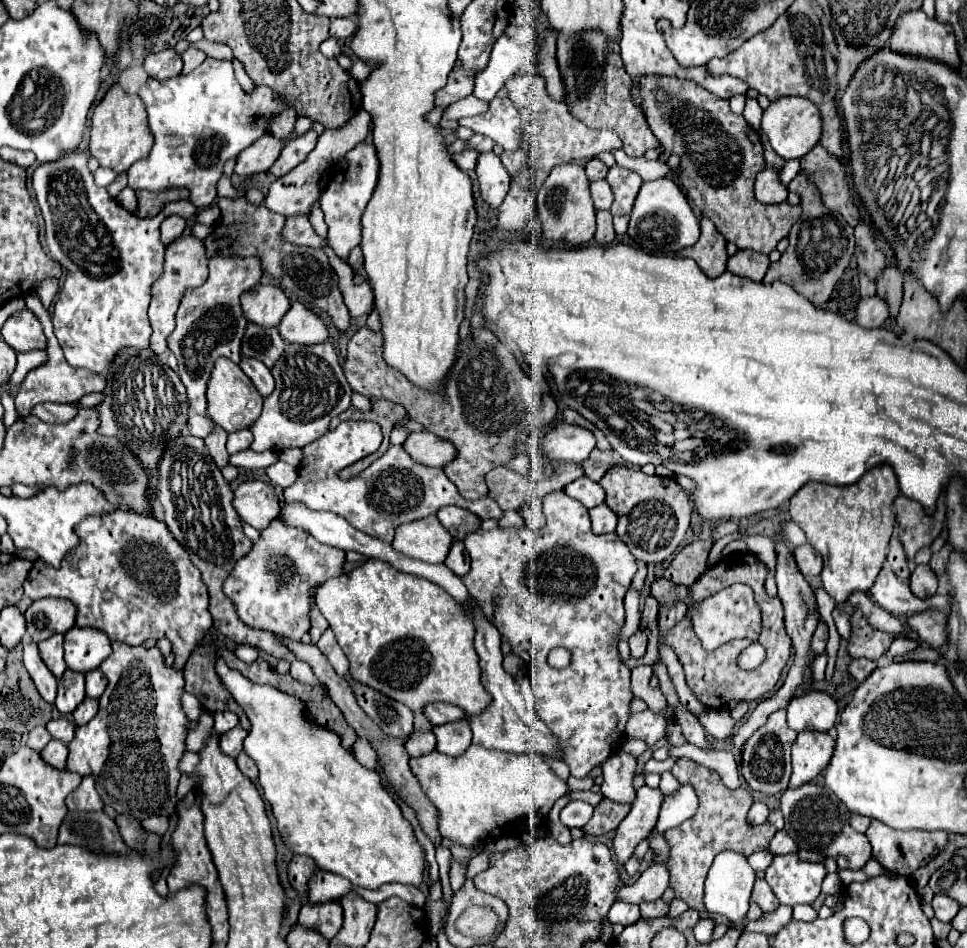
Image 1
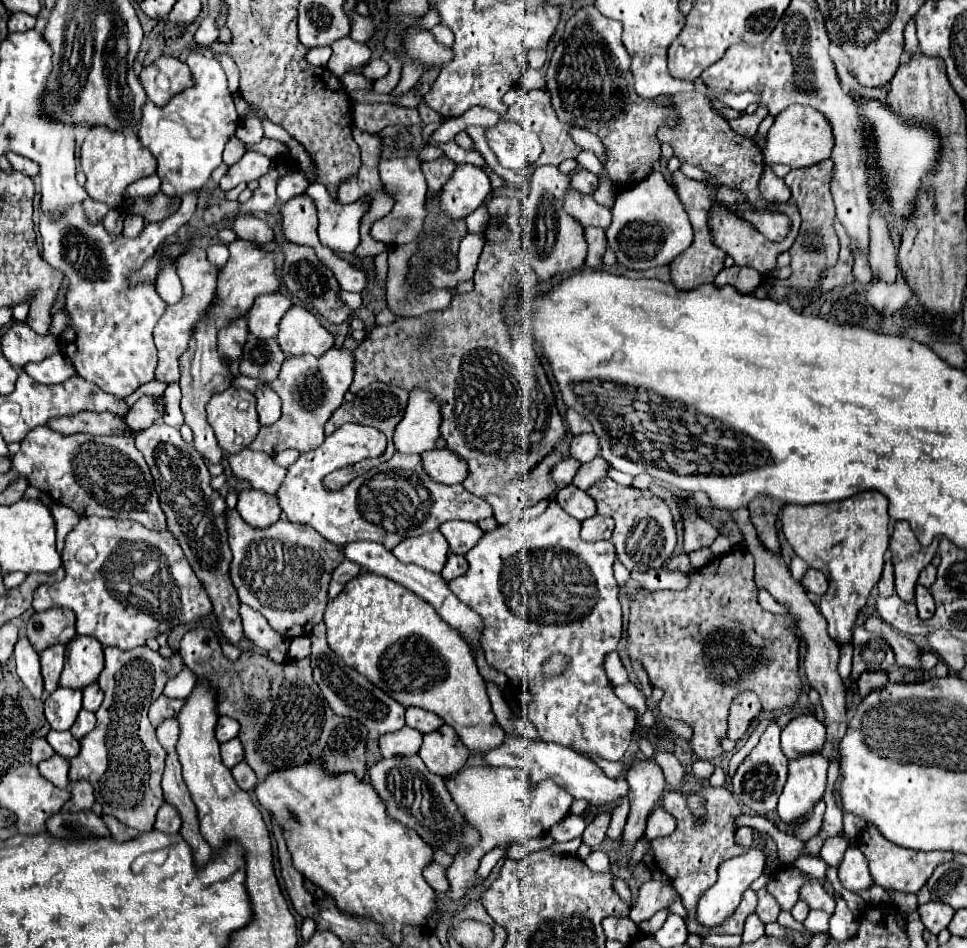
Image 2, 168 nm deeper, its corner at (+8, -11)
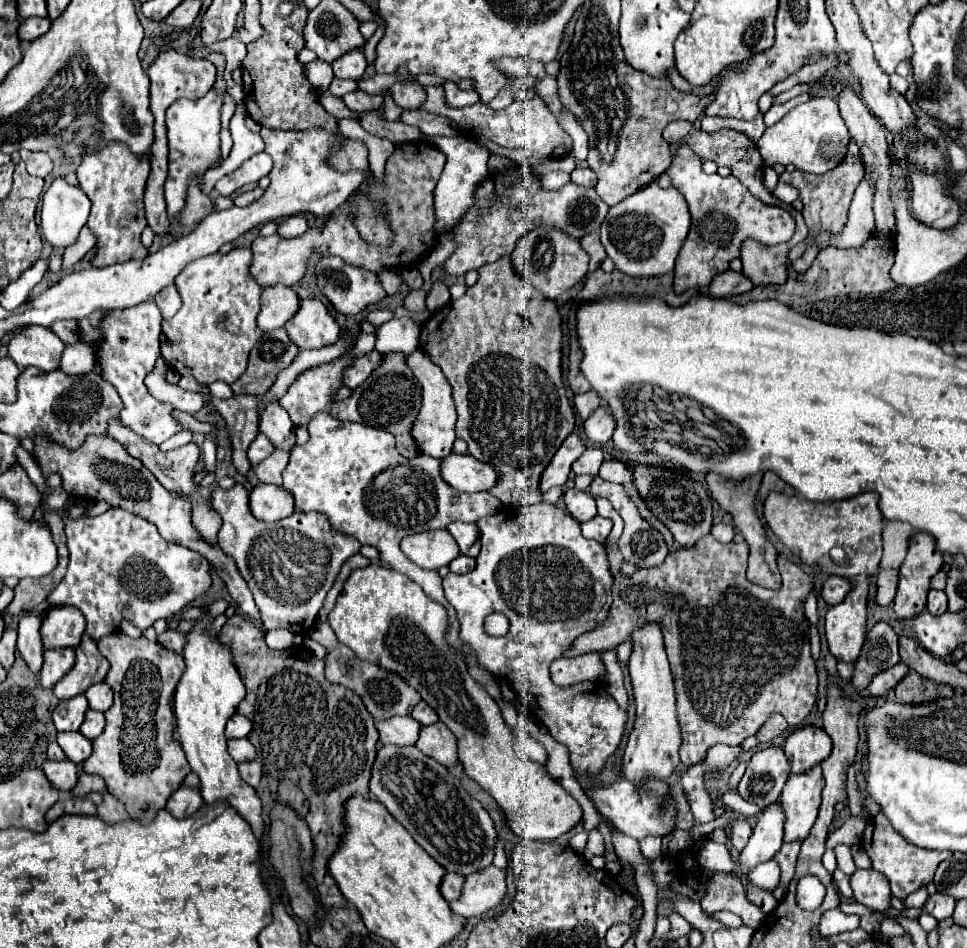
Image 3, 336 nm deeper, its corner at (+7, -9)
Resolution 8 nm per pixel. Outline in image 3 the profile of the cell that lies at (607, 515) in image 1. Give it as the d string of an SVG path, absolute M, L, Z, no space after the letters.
M599 515L593 517L593 519L589 519L589 521L585 521L585 523L581 523L583 537L595 539L595 541L599 541L599 543L603 543L603 541L609 537L611 527L613 527L611 519L603 519L603 517L599 517Z

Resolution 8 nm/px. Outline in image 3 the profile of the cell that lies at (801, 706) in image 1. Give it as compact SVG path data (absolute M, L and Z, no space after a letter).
M819 727L795 729L783 747L793 773L805 773L825 761L831 753L831 737Z

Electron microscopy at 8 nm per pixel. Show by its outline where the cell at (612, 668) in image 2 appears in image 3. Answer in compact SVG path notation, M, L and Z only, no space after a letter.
M599 653L579 655L575 659L557 659L551 665L551 681L559 687L569 687L579 681L597 681L605 677L605 667Z

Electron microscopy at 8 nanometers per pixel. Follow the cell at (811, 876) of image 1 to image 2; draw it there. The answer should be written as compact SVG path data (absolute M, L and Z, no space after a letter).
M780 867L770 875L766 891L778 901L782 911L790 911L800 901L800 889L810 879L796 867Z

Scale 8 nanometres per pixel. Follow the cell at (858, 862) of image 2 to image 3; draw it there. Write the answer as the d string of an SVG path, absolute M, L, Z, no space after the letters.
M857 869L857 873L851 875L851 887L853 897L865 907L881 913L891 909L891 897L893 897L891 887L889 881L879 871Z

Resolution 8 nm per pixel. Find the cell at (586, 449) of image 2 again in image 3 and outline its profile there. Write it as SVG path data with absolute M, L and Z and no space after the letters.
M599 405L587 419L585 419L585 433L593 443L605 445L615 431L615 417L607 405Z

